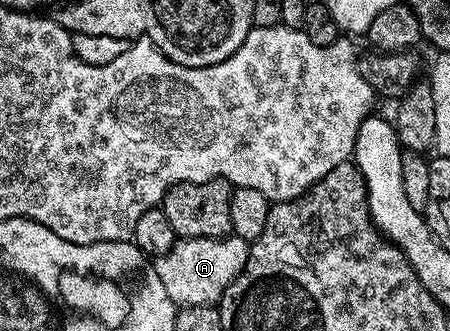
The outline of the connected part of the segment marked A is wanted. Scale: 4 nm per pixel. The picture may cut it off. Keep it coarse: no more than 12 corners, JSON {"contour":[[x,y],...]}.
{"contour":[[176,240],[153,264],[176,307],[215,305],[241,275],[249,243]]}

